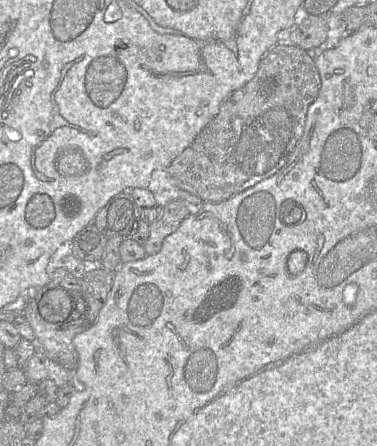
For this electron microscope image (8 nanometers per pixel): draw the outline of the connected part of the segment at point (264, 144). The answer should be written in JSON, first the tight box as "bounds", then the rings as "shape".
{"bounds":[166,42,321,203],"shape":[[[288,42],[272,47],[261,59],[255,76],[225,99],[215,118],[166,169],[175,184],[203,202],[219,203],[278,172],[300,141],[308,109],[320,90],[321,79],[315,60],[316,56]]]}

